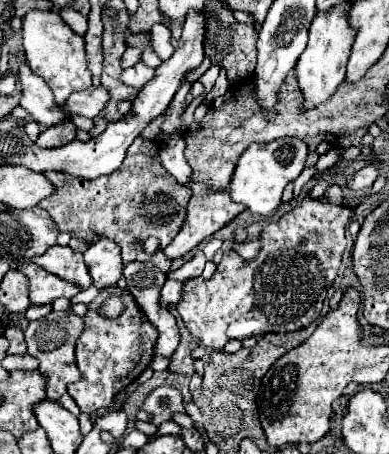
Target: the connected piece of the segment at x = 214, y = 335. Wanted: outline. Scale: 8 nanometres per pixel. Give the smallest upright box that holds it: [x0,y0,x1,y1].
[178,192,354,350]

